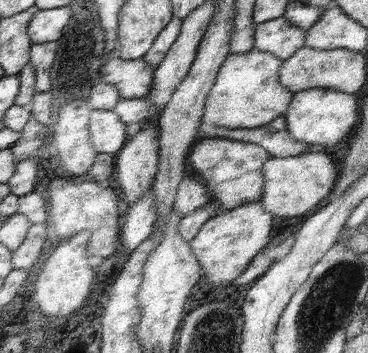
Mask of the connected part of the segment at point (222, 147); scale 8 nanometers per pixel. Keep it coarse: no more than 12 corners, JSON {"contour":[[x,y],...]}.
{"contour":[[217,136],[190,150],[188,170],[227,210],[259,202],[259,146]]}

